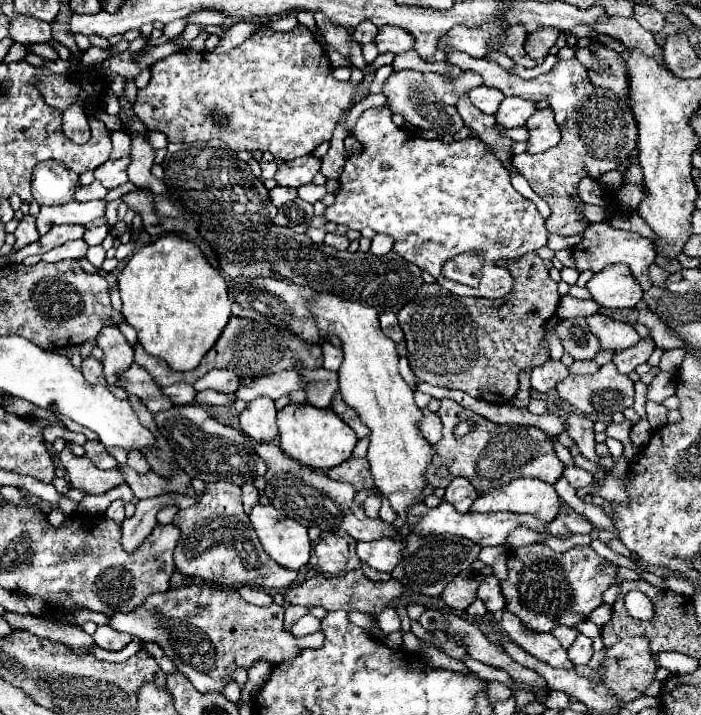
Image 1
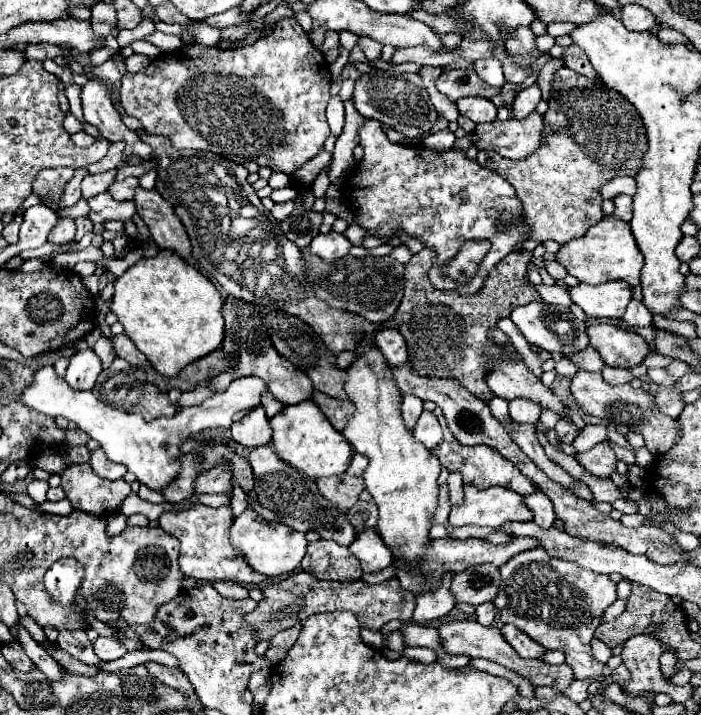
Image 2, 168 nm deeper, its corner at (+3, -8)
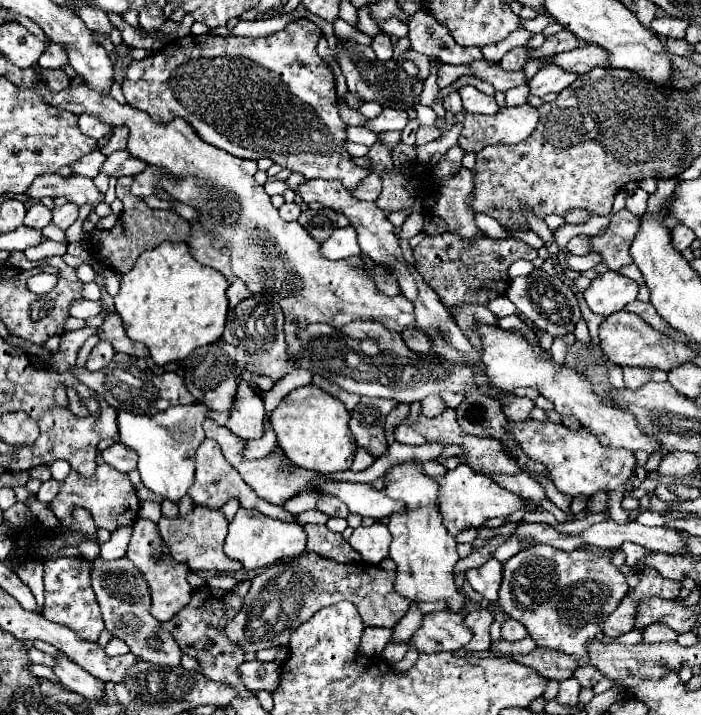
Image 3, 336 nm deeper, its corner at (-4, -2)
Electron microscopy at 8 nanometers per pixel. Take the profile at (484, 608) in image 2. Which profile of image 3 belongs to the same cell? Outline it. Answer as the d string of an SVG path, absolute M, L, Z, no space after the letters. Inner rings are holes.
M488 609L472 611L464 617L464 625L472 631L472 641L466 643L460 651L454 651L454 655L462 657L470 651L486 651L490 647L490 623L494 621L494 615Z

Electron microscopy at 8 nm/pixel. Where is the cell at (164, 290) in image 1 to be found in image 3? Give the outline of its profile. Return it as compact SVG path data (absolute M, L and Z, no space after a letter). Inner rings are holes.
M168 241L160 243L156 249L144 251L144 255L140 255L140 259L134 263L132 271L122 275L120 293L114 297L114 307L116 313L120 313L126 335L132 341L144 343L156 365L166 365L172 361L182 361L190 355L192 349L208 345L222 337L228 311L228 299L226 299L228 285L230 283L226 281L226 277L220 275L216 269L200 265L190 255L190 247L186 243Z

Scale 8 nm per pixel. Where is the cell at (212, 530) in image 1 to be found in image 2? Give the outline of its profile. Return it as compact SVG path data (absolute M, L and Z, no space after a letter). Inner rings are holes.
M197 505L193 509L185 509L181 513L163 513L159 517L159 527L163 527L165 533L175 535L181 541L181 551L179 551L179 567L181 573L197 579L197 581L233 581L239 585L263 585L269 579L263 577L261 573L249 569L245 565L243 557L237 557L237 549L231 547L229 541L229 529L233 525L235 517L229 509L229 505L221 507L207 507L207 505Z

